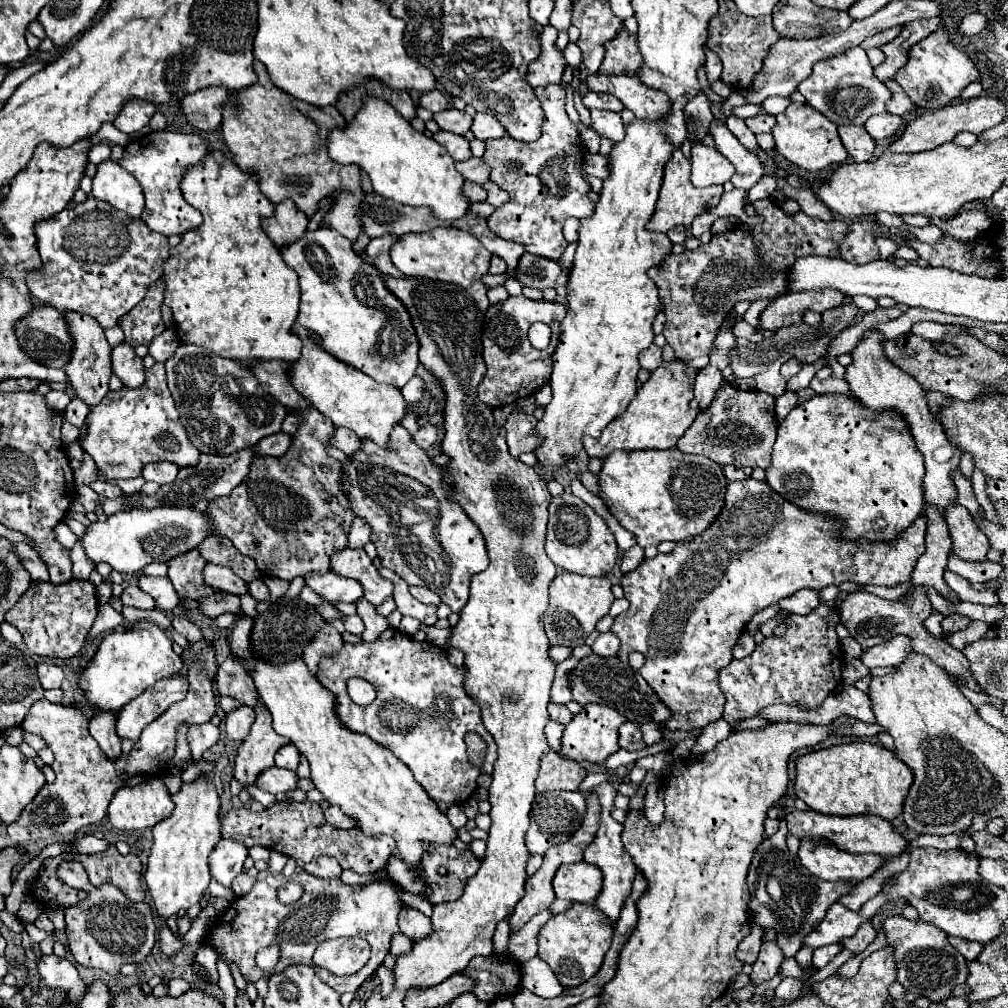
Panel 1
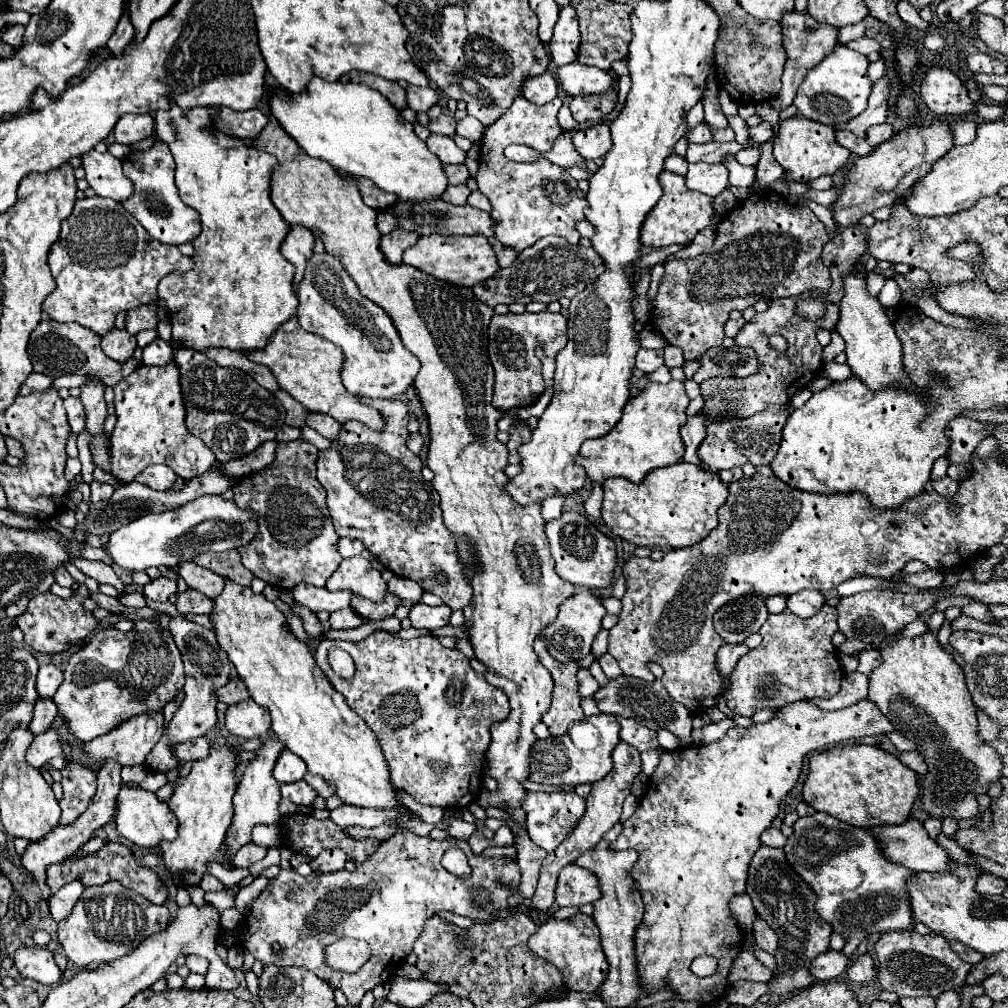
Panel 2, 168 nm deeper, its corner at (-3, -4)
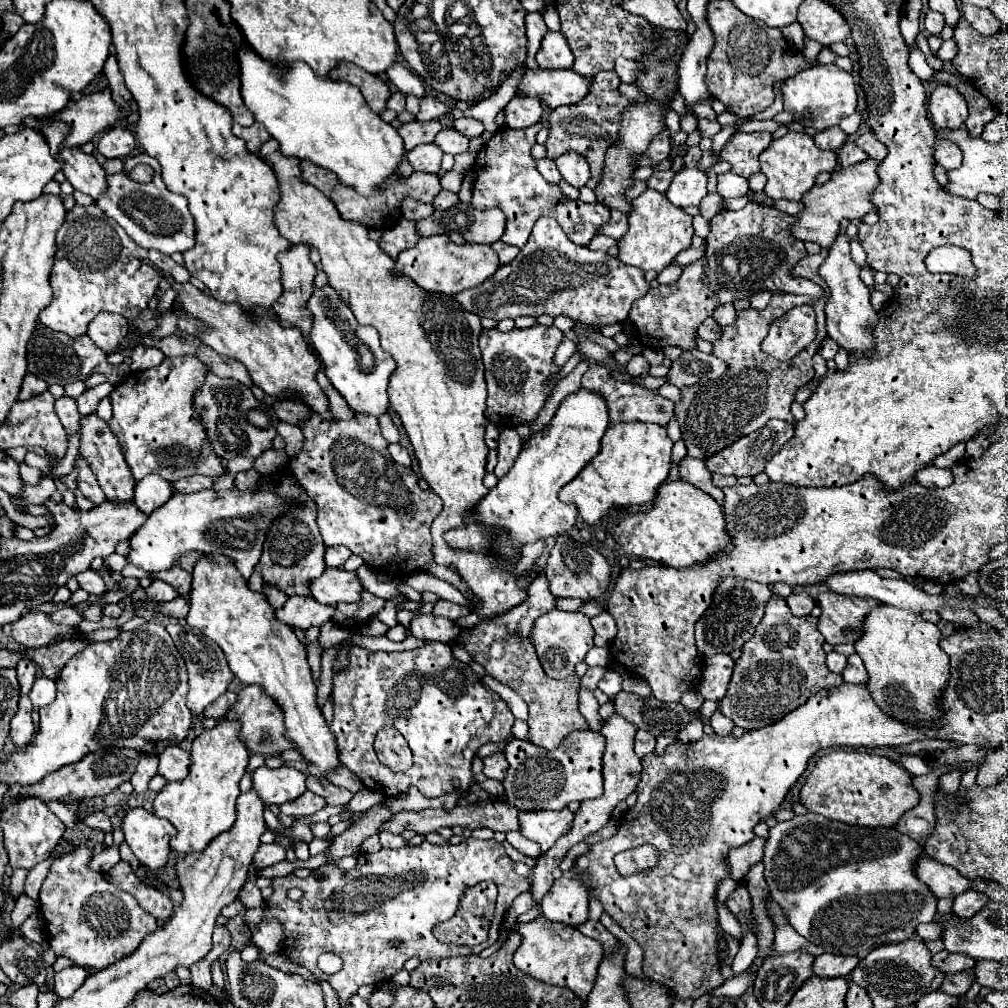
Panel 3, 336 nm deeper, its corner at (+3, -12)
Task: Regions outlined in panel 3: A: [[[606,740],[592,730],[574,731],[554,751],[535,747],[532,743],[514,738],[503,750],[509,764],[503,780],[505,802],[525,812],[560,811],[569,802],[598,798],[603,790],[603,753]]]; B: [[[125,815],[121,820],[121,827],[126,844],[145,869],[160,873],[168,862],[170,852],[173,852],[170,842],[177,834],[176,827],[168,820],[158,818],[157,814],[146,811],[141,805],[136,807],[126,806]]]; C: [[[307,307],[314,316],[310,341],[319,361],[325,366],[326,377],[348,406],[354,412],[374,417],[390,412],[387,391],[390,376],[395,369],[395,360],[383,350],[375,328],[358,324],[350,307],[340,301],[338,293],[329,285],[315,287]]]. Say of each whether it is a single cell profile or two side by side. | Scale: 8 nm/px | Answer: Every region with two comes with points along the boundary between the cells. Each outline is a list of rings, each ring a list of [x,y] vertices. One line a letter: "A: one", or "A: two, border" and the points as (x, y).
A: one
B: one
C: one

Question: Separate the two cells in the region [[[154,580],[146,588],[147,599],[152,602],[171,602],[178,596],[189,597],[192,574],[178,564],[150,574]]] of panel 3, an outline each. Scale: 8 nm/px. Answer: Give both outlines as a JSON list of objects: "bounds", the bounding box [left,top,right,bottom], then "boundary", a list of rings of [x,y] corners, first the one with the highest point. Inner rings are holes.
[{"bounds":[150,564,192,597],"boundary":[[[178,564],[173,568],[152,572],[150,576],[152,579],[162,580],[162,582],[172,585],[178,590],[179,596],[189,597],[192,574]]]},{"bounds":[146,580,179,602],"boundary":[[[162,580],[154,581],[148,588],[146,588],[147,599],[152,602],[171,602],[174,598],[179,596],[178,590],[176,590],[172,585],[162,582]]]}]

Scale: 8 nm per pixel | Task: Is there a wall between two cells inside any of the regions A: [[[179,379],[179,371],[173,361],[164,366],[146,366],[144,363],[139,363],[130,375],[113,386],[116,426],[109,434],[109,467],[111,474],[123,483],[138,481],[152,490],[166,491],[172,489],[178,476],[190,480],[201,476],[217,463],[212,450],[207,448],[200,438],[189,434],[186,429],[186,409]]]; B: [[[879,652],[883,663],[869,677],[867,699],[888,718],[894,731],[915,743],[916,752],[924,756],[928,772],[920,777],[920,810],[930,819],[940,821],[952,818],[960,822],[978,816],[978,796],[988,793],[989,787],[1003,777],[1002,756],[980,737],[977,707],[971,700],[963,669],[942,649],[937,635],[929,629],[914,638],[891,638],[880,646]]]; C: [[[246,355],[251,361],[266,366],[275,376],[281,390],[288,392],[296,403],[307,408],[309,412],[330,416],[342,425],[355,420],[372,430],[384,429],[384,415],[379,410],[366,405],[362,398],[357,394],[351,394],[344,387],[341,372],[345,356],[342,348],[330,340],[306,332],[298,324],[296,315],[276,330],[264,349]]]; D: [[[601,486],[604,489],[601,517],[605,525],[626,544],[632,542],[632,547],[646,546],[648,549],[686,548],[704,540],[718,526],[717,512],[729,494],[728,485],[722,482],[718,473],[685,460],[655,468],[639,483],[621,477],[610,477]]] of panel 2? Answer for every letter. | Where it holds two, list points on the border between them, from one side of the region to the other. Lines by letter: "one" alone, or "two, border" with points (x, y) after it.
A: two, border (178, 475), (167, 465), (151, 463), (134, 478), (135, 480)
B: one
C: one
D: one

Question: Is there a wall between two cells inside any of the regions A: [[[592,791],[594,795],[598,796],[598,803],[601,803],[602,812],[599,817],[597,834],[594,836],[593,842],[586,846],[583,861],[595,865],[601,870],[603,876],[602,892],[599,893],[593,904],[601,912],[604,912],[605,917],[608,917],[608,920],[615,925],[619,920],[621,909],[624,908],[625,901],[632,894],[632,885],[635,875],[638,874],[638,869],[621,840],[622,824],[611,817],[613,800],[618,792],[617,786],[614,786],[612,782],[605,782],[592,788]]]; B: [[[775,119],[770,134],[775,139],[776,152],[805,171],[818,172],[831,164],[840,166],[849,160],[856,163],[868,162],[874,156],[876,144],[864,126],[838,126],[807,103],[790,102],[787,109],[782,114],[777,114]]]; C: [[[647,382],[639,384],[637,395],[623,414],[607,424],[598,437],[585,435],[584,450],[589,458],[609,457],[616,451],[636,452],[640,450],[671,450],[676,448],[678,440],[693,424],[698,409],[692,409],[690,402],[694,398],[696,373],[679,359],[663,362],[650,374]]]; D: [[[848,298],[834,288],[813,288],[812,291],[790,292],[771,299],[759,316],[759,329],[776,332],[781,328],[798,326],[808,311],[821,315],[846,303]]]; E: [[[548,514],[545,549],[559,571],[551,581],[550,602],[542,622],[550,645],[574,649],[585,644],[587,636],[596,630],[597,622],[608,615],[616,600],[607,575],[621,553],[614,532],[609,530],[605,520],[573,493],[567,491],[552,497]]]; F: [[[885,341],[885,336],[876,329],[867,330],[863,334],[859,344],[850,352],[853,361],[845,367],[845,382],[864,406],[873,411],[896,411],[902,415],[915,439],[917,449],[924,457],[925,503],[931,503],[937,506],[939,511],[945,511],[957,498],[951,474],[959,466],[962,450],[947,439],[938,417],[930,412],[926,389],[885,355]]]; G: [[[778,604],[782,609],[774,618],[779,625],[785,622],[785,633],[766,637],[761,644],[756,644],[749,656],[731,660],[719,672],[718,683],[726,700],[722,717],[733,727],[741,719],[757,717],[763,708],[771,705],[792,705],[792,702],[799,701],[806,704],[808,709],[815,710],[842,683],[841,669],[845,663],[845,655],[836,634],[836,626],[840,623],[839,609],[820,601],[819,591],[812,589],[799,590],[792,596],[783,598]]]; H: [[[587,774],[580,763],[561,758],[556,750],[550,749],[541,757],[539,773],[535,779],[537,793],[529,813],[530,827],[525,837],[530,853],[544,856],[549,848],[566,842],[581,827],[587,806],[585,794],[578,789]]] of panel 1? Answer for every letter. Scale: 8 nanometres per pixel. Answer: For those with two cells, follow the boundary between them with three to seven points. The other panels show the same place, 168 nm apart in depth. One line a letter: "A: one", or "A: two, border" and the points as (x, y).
A: one
B: two, border (838, 126), (838, 137), (846, 149), (849, 159)
C: one
D: one
E: two, border (559, 570), (589, 576), (606, 576)
F: one
G: two, border (820, 601), (813, 609), (804, 614), (792, 613), (781, 609)
H: two, border (577, 790), (555, 789), (537, 791)

